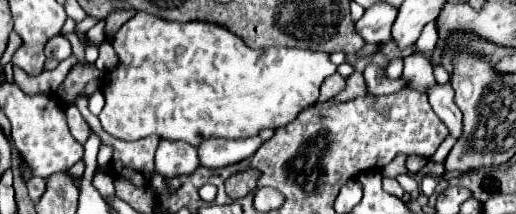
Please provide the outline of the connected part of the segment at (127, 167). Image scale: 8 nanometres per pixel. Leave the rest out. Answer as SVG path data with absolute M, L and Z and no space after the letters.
M86 94L76 96L76 106L82 112L82 116L86 118L86 122L90 124L90 128L94 130L94 134L100 136L102 144L108 144L108 146L114 148L112 160L108 164L110 174L126 178L128 182L132 182L138 188L148 186L152 176L154 176L154 152L160 144L160 138L158 136L148 136L148 138L142 138L142 140L134 140L134 142L116 140L114 136L104 132L98 116L94 116L88 110L88 96Z

